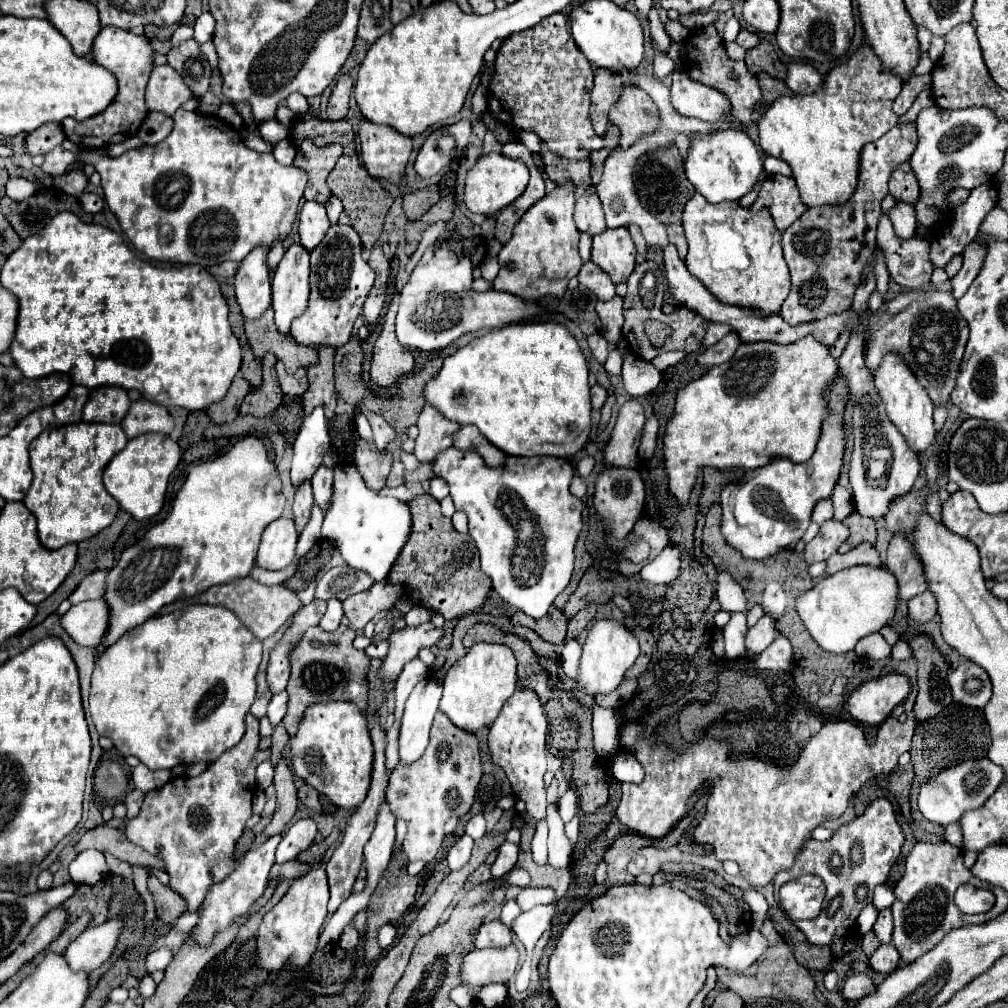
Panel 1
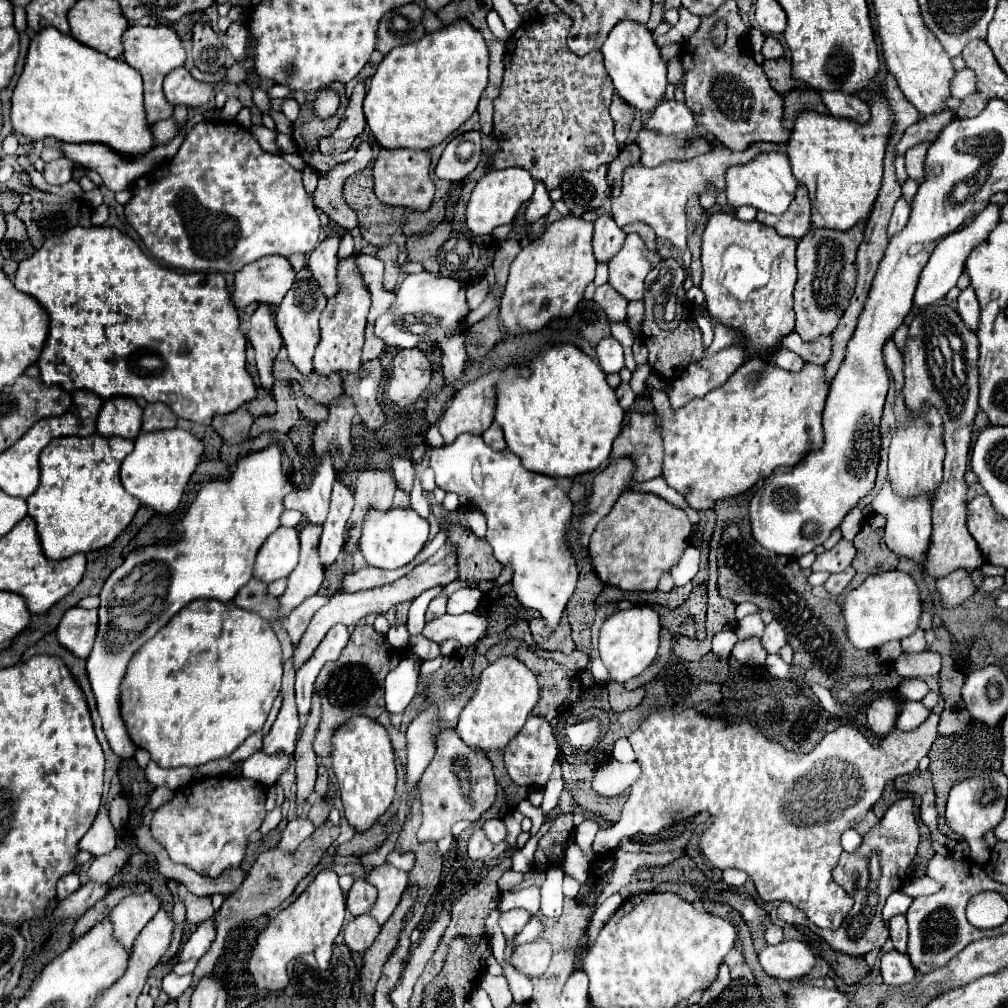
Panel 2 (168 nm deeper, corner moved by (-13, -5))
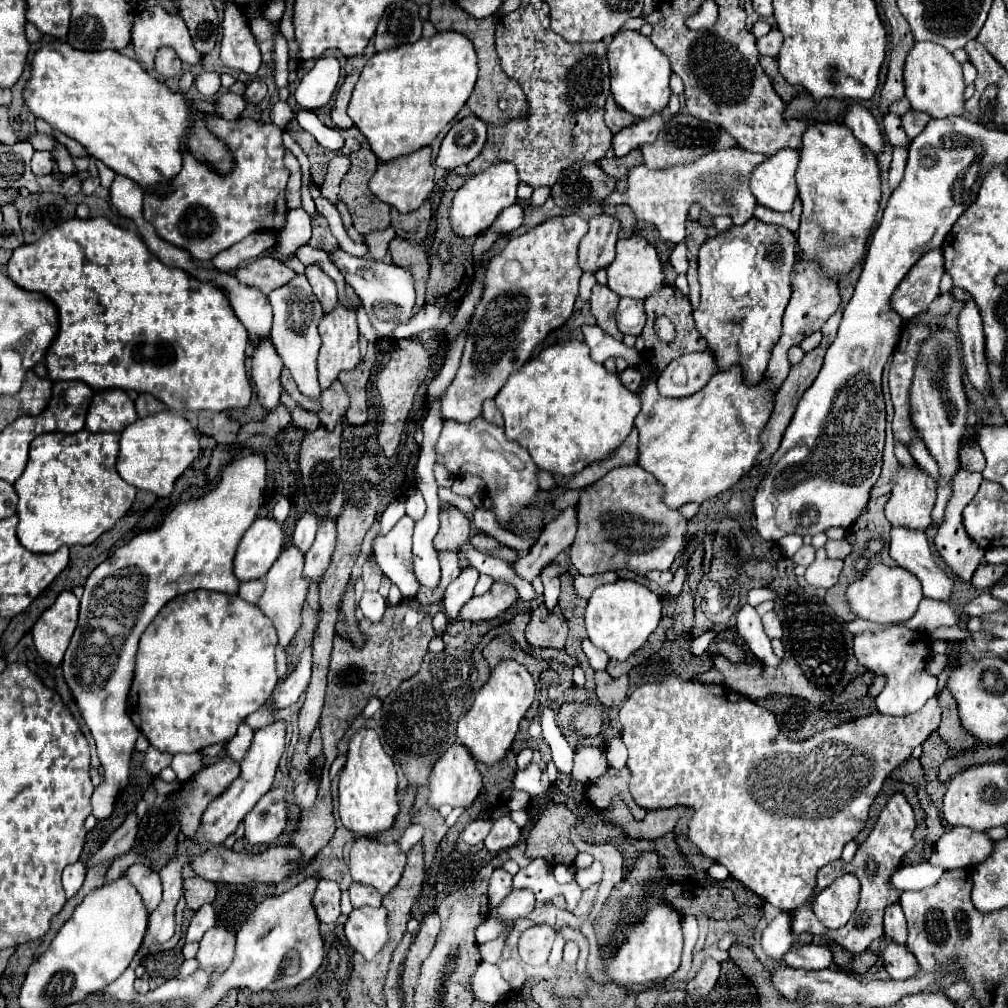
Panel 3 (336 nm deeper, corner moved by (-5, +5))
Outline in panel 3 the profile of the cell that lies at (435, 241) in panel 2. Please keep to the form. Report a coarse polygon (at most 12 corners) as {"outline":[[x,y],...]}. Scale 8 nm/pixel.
{"outline":[[404,239],[390,243],[392,263],[412,273],[414,315],[424,307],[428,255]]}

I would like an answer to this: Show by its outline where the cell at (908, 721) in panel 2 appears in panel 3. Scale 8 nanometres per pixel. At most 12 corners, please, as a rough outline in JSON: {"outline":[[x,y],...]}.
{"outline":[[904,625],[854,635],[866,671],[886,677],[876,707],[916,713],[938,691],[928,635]]}

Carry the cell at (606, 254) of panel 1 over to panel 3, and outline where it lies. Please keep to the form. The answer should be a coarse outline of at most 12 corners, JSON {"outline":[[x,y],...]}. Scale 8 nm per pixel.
{"outline":[[644,237],[618,239],[608,287],[644,301],[666,287]]}

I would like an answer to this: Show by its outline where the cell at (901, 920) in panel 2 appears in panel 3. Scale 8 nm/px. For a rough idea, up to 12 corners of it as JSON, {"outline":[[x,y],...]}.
{"outline":[[900,903],[886,907],[884,931],[906,943],[908,929]]}

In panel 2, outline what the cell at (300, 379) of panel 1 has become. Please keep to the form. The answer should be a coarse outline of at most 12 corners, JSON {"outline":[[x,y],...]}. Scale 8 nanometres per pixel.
{"outline":[[294,389],[298,409],[306,419],[324,421],[328,409],[312,397],[304,397],[304,391]]}

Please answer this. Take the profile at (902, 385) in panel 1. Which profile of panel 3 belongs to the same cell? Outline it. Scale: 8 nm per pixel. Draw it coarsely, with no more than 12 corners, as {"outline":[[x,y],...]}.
{"outline":[[900,467],[886,503],[890,525],[926,531],[936,483]]}

